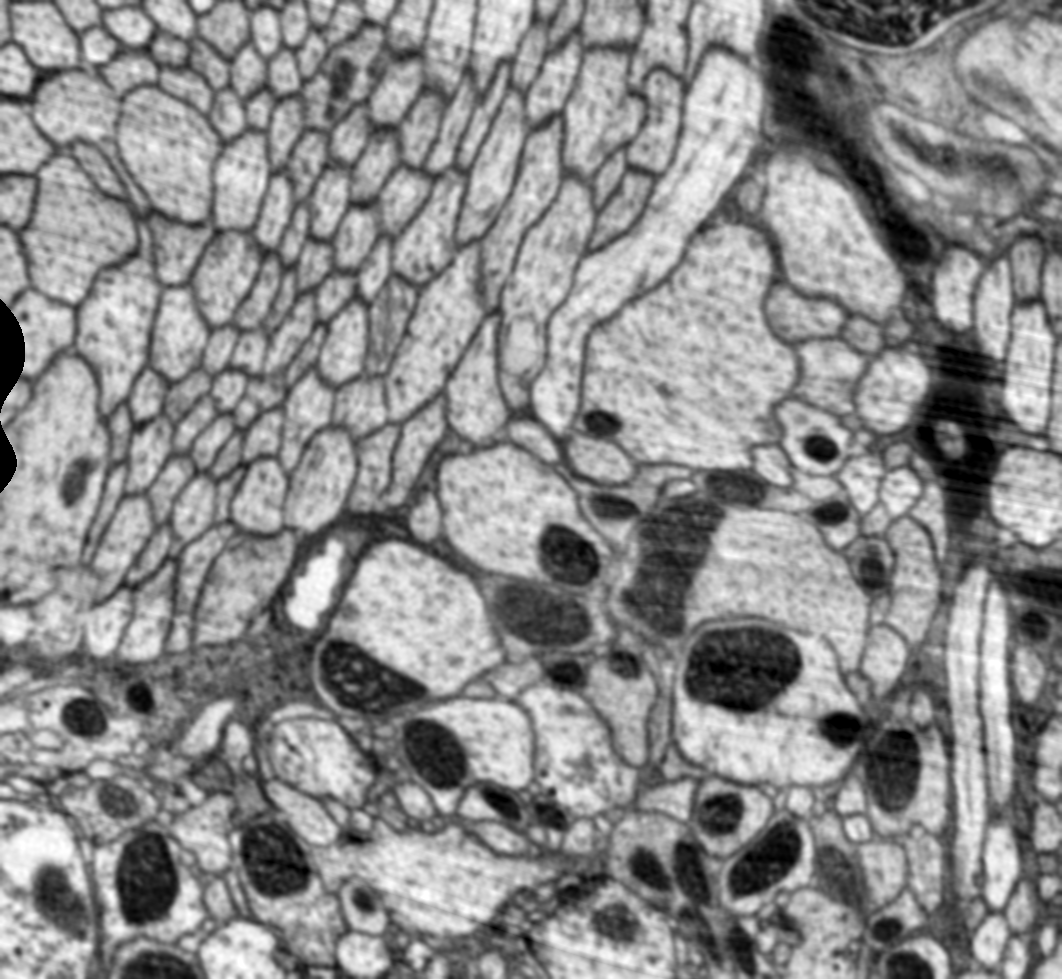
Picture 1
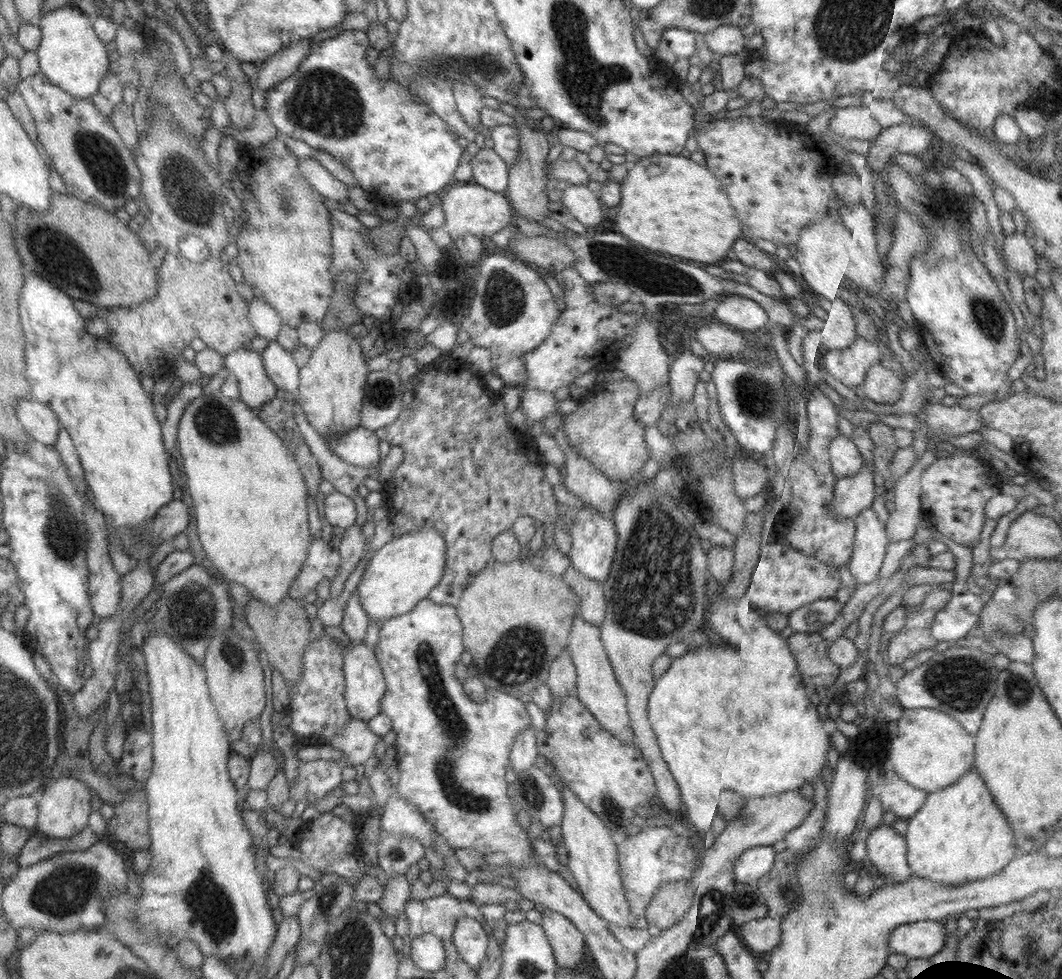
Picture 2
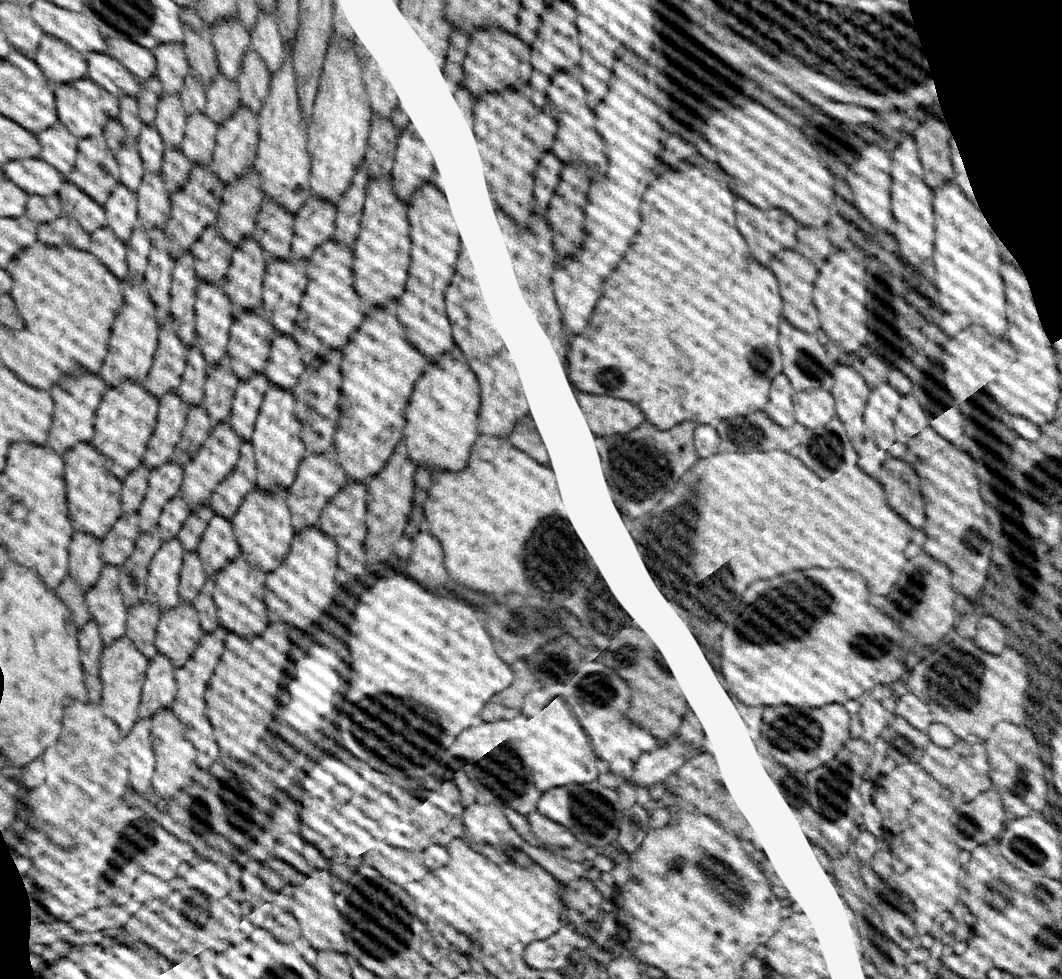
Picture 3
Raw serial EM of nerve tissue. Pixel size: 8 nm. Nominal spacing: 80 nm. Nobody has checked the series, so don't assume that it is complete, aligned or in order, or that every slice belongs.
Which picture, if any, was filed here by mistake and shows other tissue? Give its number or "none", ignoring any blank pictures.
2

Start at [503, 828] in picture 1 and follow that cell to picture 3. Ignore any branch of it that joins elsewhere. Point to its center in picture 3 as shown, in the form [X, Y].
[554, 834]

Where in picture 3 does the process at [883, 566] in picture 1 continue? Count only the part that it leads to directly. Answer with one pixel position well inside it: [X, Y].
[899, 480]

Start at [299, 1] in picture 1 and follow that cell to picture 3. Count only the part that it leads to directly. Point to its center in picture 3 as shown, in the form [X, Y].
[151, 151]

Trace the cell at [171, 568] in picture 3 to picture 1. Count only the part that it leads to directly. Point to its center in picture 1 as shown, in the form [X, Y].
[203, 449]

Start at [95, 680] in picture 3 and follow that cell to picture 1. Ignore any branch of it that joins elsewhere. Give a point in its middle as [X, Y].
[115, 480]

